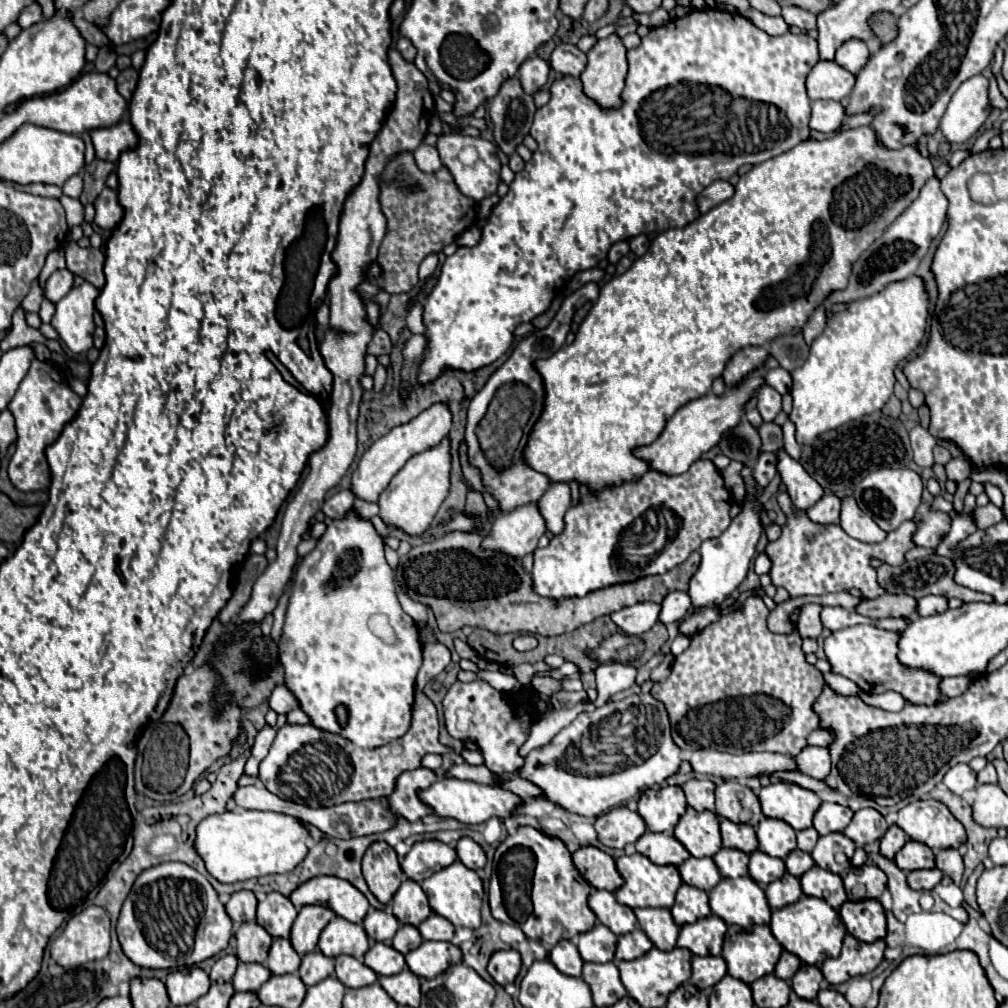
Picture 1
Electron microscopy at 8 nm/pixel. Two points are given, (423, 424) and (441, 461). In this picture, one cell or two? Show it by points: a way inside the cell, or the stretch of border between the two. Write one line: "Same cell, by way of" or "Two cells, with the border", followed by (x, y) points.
Two cells, with the border (377, 503), (381, 492), (387, 488), (393, 476), (413, 456), (438, 447), (441, 440), (447, 437)

